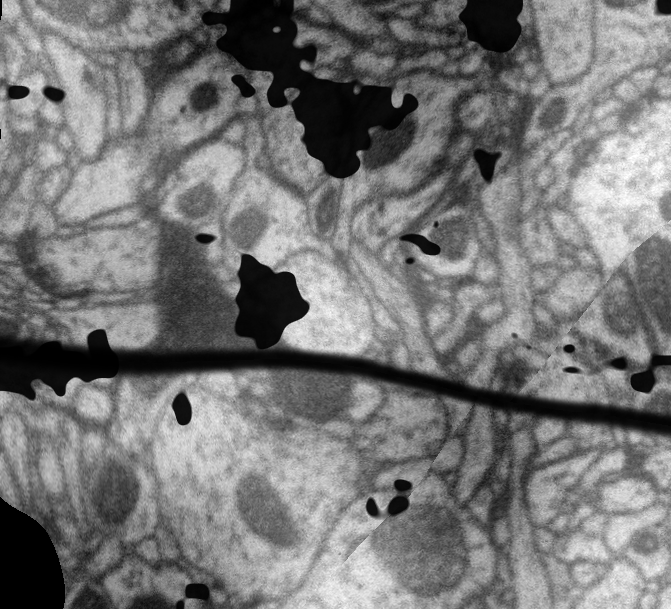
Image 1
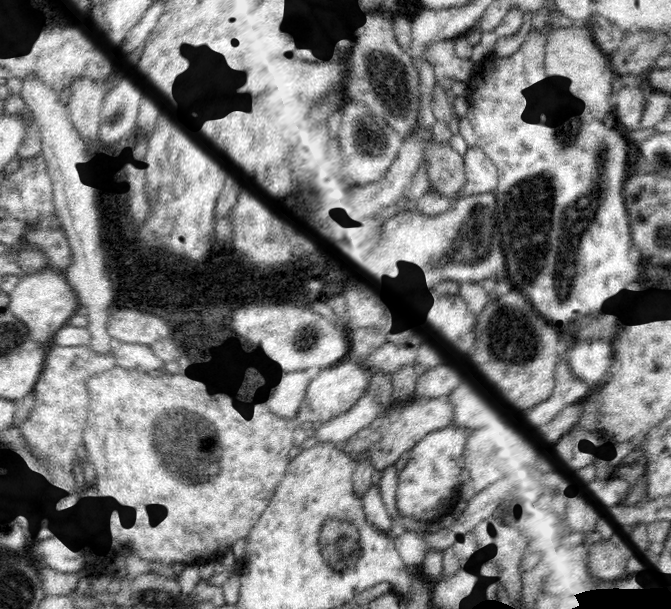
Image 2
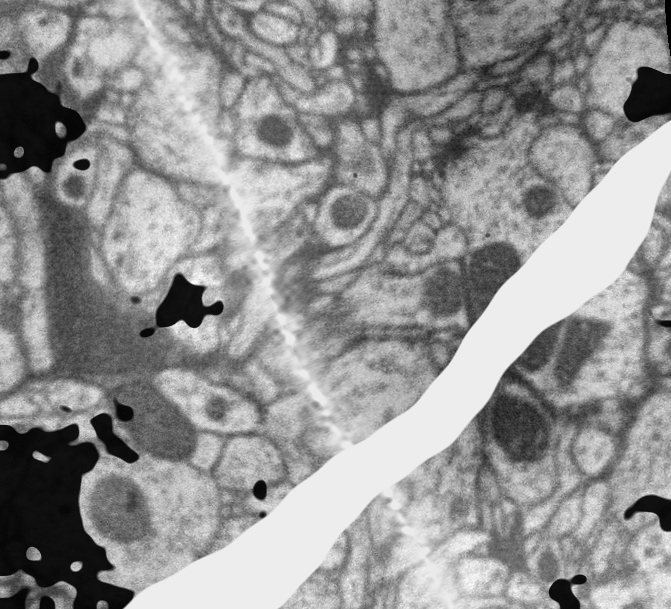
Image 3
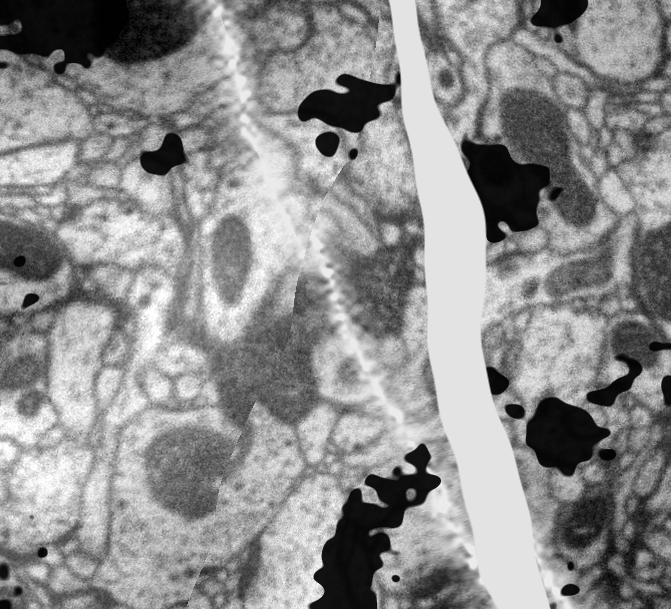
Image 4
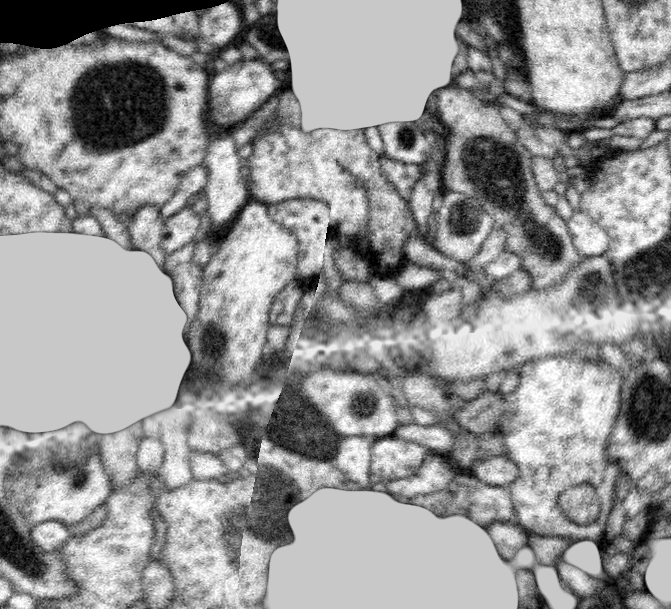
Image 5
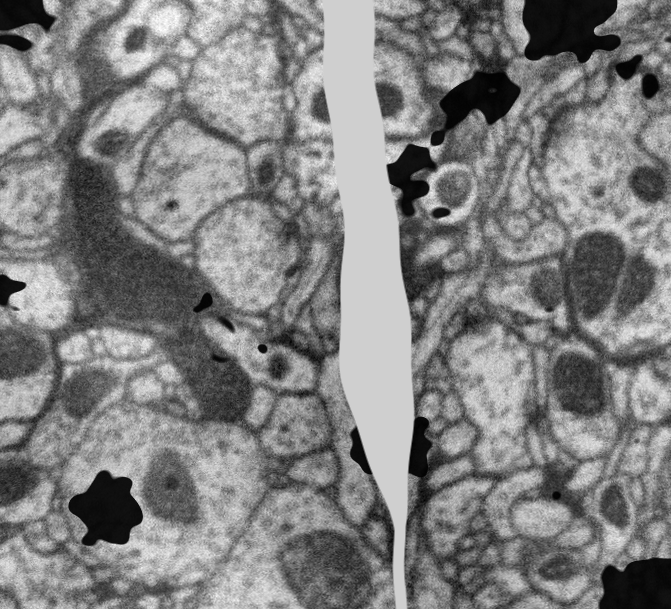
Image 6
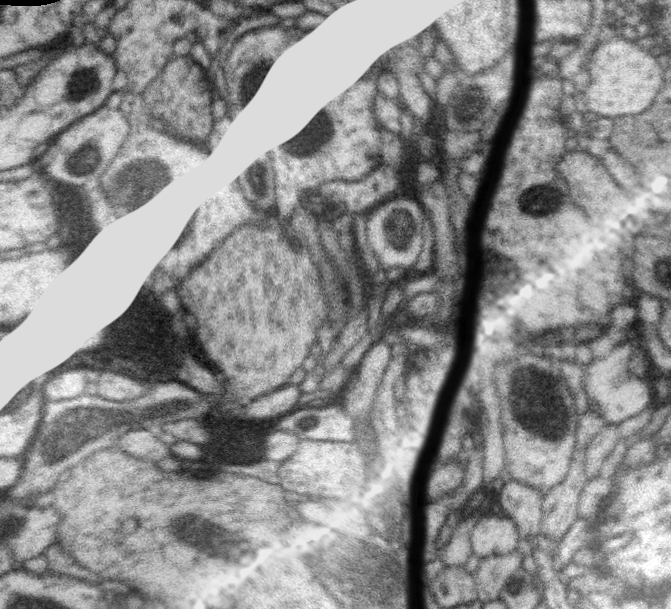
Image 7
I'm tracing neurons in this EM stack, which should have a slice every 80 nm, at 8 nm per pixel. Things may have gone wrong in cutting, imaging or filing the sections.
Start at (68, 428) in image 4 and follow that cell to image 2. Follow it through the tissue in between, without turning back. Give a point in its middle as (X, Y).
(42, 301)

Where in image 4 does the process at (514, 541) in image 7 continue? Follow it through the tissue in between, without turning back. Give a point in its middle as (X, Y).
(567, 481)

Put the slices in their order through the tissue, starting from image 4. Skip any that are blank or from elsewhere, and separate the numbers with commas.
4, 5, 2, 3, 6, 1, 7

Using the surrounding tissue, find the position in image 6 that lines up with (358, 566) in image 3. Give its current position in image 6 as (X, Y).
(355, 479)

